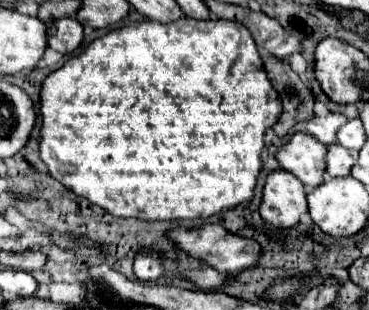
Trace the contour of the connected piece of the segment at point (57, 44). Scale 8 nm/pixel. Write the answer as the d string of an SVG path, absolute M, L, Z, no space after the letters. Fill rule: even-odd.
M63 17L55 21L49 33L49 47L59 53L73 53L83 43L83 25L75 17Z

